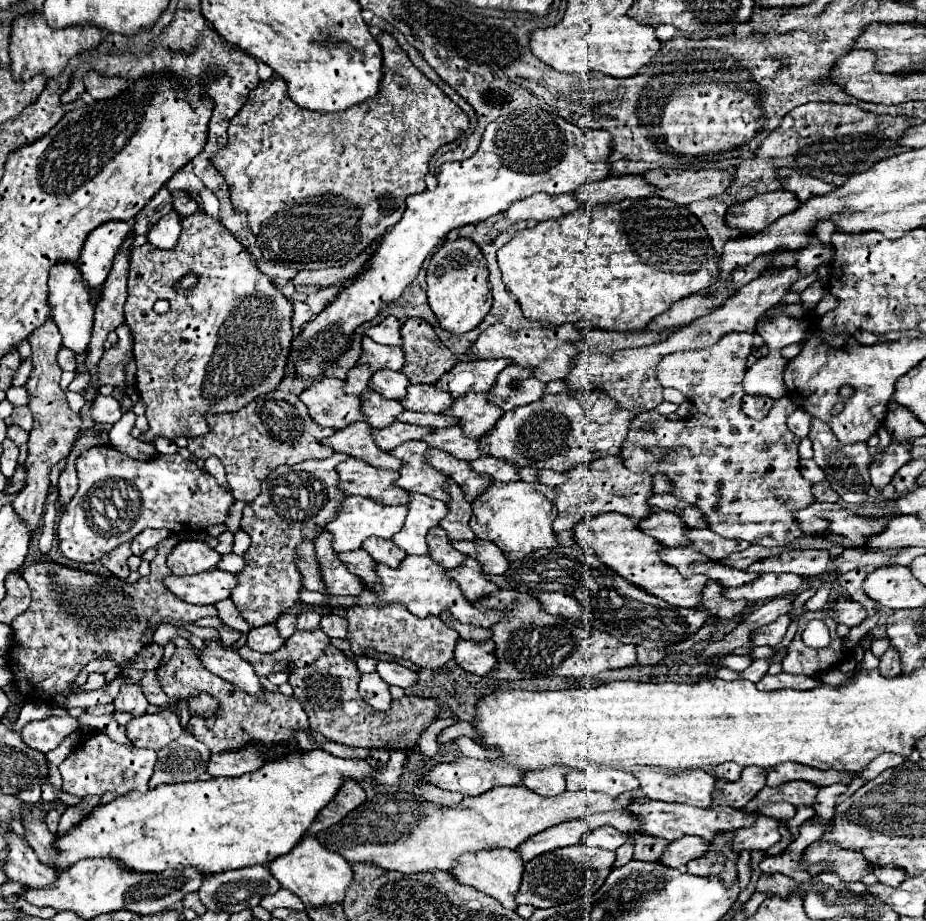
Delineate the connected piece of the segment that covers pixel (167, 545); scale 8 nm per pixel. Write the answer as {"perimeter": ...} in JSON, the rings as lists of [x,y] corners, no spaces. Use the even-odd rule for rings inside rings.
{"perimeter":[[[176,537],[164,539],[158,545],[160,547],[158,555],[150,561],[150,567],[152,567],[150,575],[138,579],[136,583],[128,583],[128,581],[114,577],[114,575],[102,577],[96,573],[72,569],[72,567],[66,567],[66,565],[52,561],[48,555],[40,555],[38,563],[22,567],[22,577],[26,579],[26,583],[30,585],[30,591],[32,591],[32,603],[30,603],[26,613],[22,613],[20,617],[16,617],[16,621],[12,621],[14,643],[8,651],[8,667],[12,669],[16,691],[24,693],[24,699],[48,697],[48,695],[40,695],[40,693],[50,693],[50,697],[54,697],[56,693],[68,695],[68,693],[72,693],[70,681],[74,681],[76,675],[90,661],[108,657],[116,665],[122,665],[122,663],[130,661],[132,657],[136,657],[146,647],[142,643],[142,635],[144,635],[146,627],[150,631],[156,631],[156,627],[164,619],[190,623],[190,621],[202,619],[202,617],[216,617],[218,615],[216,605],[192,605],[192,603],[180,601],[164,585],[164,579],[168,575],[172,575],[168,565],[166,565],[166,557],[170,555],[170,551],[176,543],[178,543]]]}

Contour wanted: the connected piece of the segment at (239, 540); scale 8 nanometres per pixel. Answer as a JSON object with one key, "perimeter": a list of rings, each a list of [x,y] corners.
{"perimeter":[[[244,531],[234,533],[234,553],[236,555],[244,555],[248,547],[250,547],[250,535],[244,533]]]}

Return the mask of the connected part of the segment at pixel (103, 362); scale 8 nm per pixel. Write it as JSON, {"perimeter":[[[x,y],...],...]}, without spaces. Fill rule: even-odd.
{"perimeter":[[[122,323],[116,329],[116,333],[118,333],[118,343],[112,345],[100,359],[100,381],[96,383],[96,387],[108,383],[108,385],[128,391],[130,385],[126,383],[126,367],[134,359],[134,355],[132,355],[134,339],[132,339],[132,331],[130,331],[128,323]]]}

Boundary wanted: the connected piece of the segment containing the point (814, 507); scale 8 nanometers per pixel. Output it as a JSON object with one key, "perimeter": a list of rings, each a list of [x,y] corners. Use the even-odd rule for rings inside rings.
{"perimeter":[[[812,503],[808,509],[802,509],[800,513],[796,513],[796,517],[800,517],[800,525],[804,529],[804,533],[822,533],[828,529],[828,519],[820,519],[822,513],[826,511],[836,511],[836,509],[844,509],[844,505],[840,503]]]}

